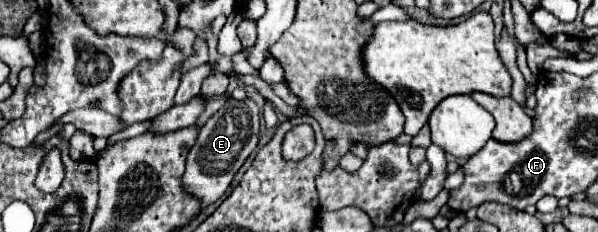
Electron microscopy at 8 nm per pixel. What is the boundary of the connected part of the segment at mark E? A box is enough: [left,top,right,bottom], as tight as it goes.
[183,99,259,207]

